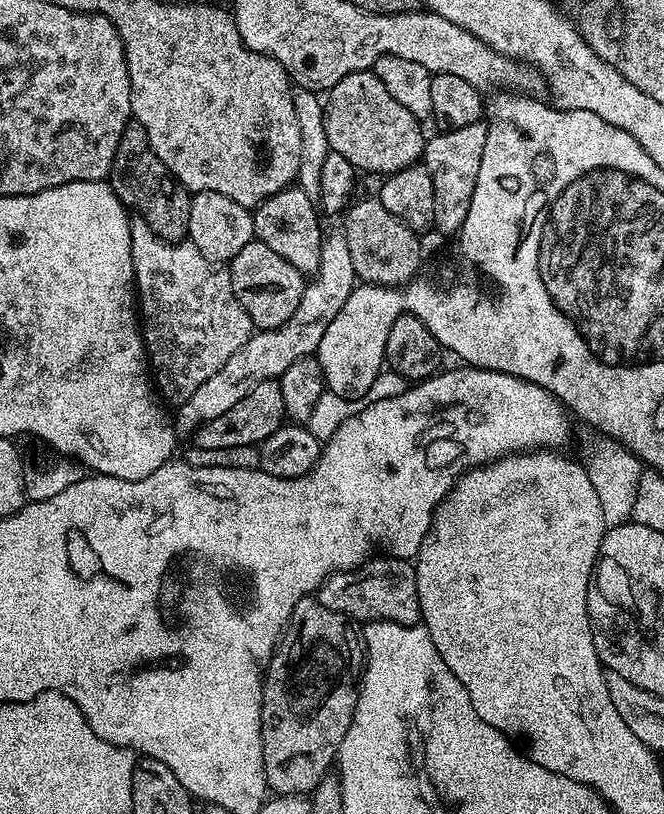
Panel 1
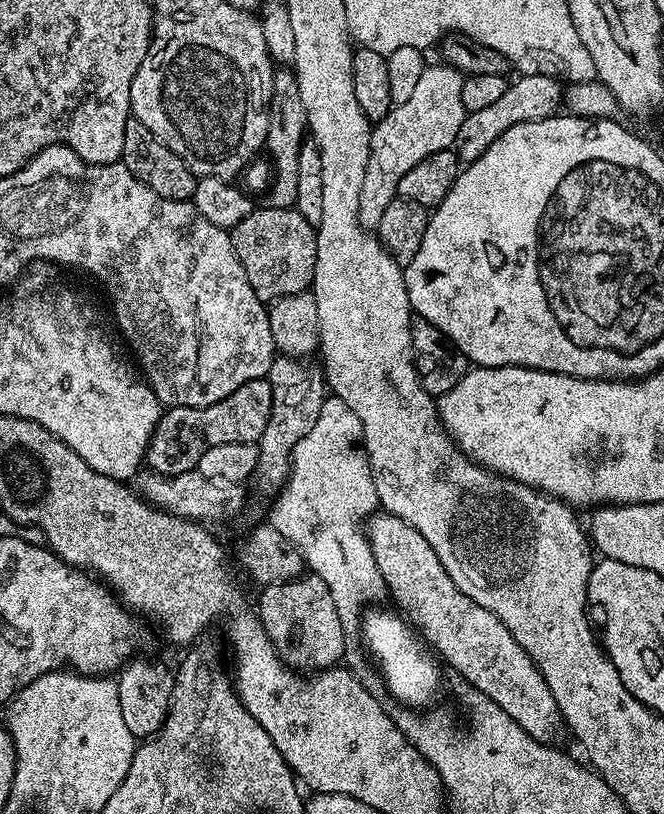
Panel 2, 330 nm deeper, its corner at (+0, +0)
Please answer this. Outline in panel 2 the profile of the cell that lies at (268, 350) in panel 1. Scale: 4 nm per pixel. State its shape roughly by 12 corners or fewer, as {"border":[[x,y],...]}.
{"border":[[425,67],[410,99],[375,121],[358,194],[379,229],[398,182],[455,145],[464,76]]}

